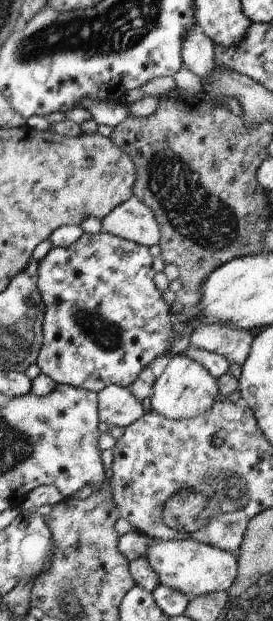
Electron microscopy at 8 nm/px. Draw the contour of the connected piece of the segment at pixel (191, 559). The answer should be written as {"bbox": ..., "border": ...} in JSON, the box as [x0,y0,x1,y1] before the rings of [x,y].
{"bbox":[147,538,239,597],"border":[[[187,538],[156,542],[149,549],[147,560],[158,574],[160,584],[180,590],[189,597],[228,591],[236,582],[239,561],[236,554]]]}

